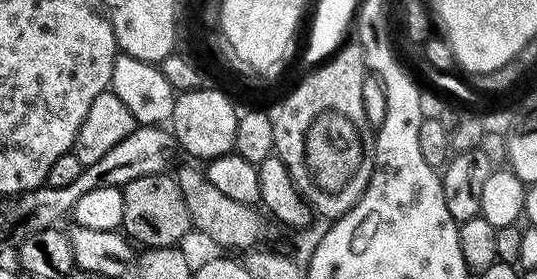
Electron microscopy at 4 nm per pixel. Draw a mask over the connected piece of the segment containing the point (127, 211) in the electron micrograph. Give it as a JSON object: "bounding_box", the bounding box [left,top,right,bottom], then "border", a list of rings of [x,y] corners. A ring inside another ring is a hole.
{"bounding_box":[121,172,193,249],"border":[[[168,172],[143,175],[143,179],[131,179],[131,183],[124,185],[121,194],[123,195],[121,229],[130,242],[150,249],[172,249],[180,246],[181,240],[191,233],[193,229],[191,215],[188,214],[186,200],[183,199],[183,191],[180,190],[176,176],[170,175]]]}

